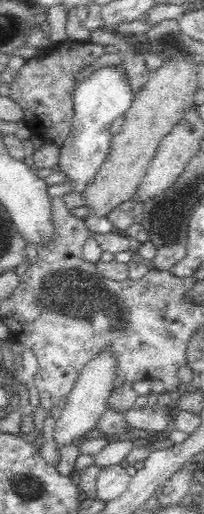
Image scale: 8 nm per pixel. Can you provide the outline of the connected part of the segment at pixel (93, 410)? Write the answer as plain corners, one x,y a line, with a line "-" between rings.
109,350
100,351
94,355
84,369
80,371
80,377
76,379
76,385
72,387
70,398
62,411
60,418
56,419
53,430
53,438
58,446
64,444
79,444
86,436
93,434
96,421
106,411
106,401
110,398
113,389
114,370
116,367
115,355

